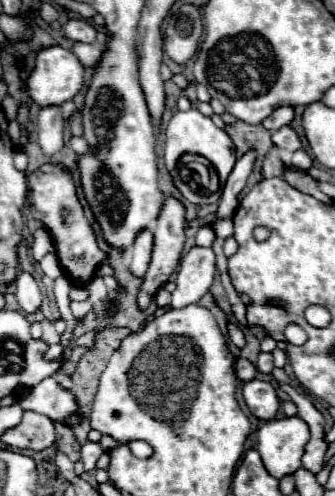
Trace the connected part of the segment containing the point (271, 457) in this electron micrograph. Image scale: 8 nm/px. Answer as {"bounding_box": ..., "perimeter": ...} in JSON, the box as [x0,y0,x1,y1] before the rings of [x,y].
{"bounding_box":[256,416,308,480],"perimeter":[[[290,416],[266,422],[258,432],[256,450],[260,452],[268,474],[280,480],[302,468],[304,446],[308,444],[308,440],[308,424],[298,416]]]}

